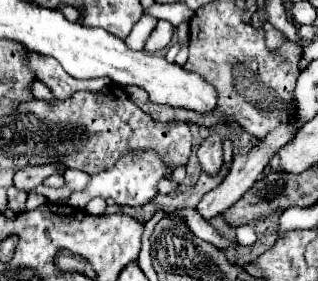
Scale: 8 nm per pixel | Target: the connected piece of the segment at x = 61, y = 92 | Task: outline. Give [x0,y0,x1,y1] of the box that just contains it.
[30,52,110,100]

